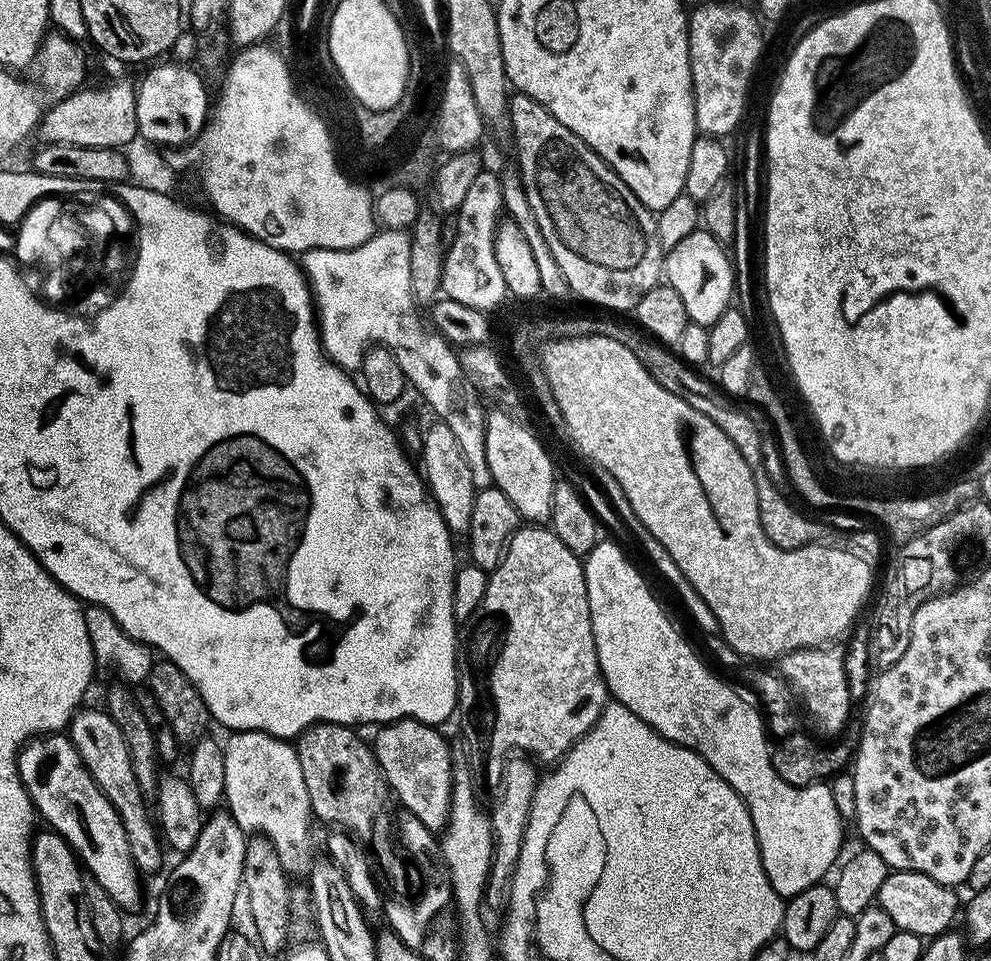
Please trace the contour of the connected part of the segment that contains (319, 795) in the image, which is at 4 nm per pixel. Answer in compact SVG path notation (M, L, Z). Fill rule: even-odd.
M311 724L305 732L295 737L294 747L302 766L302 779L306 782L306 794L310 794L312 815L317 821L325 820L333 829L351 833L356 840L380 840L390 832L388 798L390 789L369 741L359 736L355 727L346 724Z

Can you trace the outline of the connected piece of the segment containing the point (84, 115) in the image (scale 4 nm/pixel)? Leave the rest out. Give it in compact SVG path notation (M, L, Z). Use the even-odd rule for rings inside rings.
M116 80L105 88L81 87L69 96L57 99L52 109L43 113L38 125L38 136L44 144L69 144L70 146L102 146L123 149L138 136L135 83Z

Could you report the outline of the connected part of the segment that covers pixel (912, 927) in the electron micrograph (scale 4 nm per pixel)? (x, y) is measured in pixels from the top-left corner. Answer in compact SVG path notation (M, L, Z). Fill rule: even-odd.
M892 870L889 871L886 882L882 882L882 890L878 890L876 904L882 910L886 910L886 914L890 914L890 922L894 922L897 930L931 938L949 931L955 925L952 924L955 920L957 923L962 900L959 900L956 894L956 888L934 882L934 878L926 874Z

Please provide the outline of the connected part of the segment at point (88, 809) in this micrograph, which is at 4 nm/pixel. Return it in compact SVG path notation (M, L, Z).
M45 734L29 740L16 757L16 769L24 789L28 792L28 797L32 799L33 809L38 813L39 819L45 820L48 823L45 825L55 830L72 847L72 851L76 853L81 865L86 869L87 875L93 876L98 886L102 886L102 890L106 890L106 894L110 894L110 898L114 898L114 902L122 910L138 907L142 873L130 854L130 842L126 838L122 818L118 810L114 810L110 798L102 794L90 770L86 770L71 739L64 734Z

